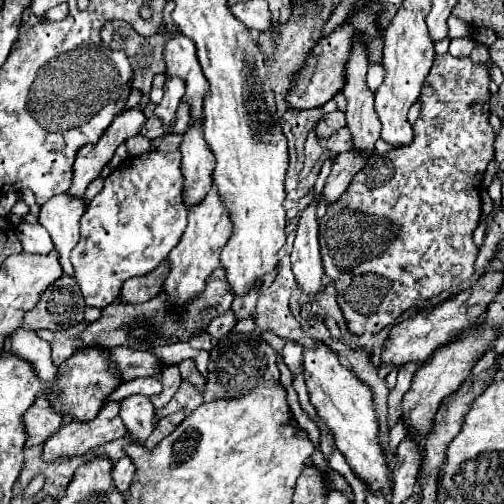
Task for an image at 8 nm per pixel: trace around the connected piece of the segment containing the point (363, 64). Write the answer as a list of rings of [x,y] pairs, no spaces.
[[[355,42],[353,52],[347,62],[347,82],[343,94],[347,98],[347,128],[353,134],[355,150],[373,152],[375,142],[379,140],[381,124],[375,114],[373,106],[373,92],[367,88],[365,74],[367,74],[367,56],[365,46]]]

